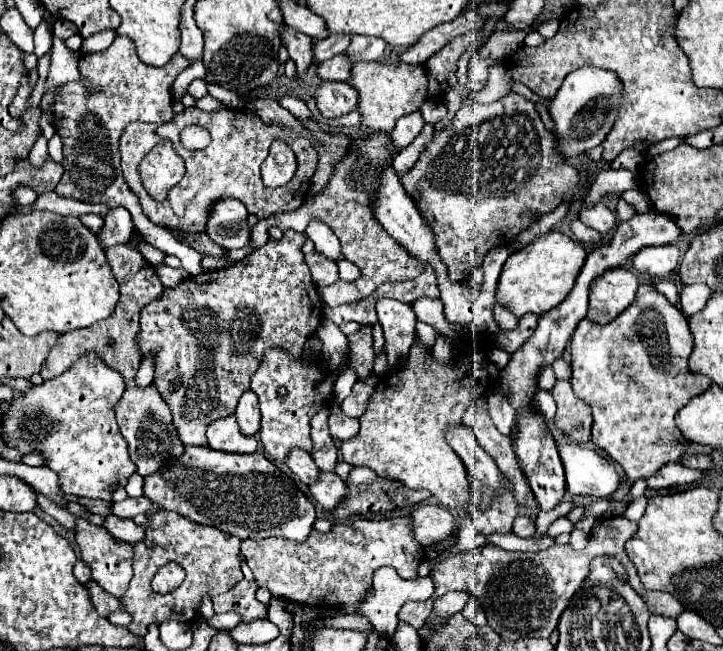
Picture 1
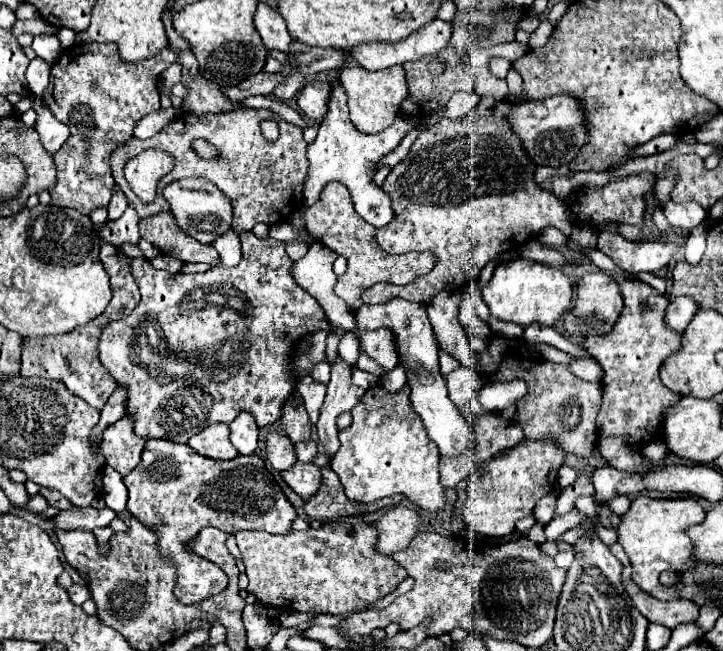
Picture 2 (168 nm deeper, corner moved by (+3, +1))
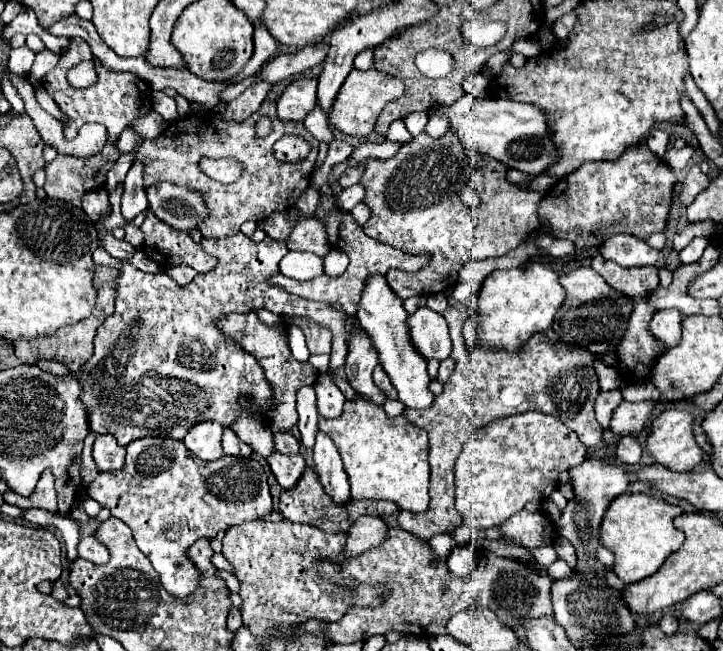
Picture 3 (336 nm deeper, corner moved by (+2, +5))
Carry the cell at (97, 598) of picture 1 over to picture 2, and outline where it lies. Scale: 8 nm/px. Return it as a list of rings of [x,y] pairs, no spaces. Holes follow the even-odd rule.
[[[73,584],[71,588],[67,588],[67,592],[69,592],[69,598],[73,600],[73,604],[77,604],[77,606],[81,606],[85,600],[91,598],[89,588],[81,586],[81,584]]]

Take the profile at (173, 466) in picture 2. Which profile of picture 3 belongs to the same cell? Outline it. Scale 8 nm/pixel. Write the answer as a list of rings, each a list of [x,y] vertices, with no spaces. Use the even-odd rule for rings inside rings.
[[[148,436],[130,442],[126,446],[124,468],[98,474],[88,488],[88,496],[94,498],[102,508],[108,508],[110,516],[120,518],[132,528],[138,548],[154,564],[154,570],[160,574],[162,586],[178,598],[186,598],[200,588],[200,572],[192,566],[190,560],[186,560],[186,548],[190,548],[198,538],[214,538],[220,530],[242,524],[246,520],[258,520],[260,516],[272,512],[272,496],[266,474],[256,460],[222,456],[214,462],[204,462],[196,456],[190,456],[182,440],[166,436]]]

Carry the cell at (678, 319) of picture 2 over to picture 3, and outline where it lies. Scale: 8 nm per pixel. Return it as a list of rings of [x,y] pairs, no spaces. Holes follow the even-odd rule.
[[[658,310],[650,320],[650,334],[662,342],[662,348],[674,348],[680,340],[680,322],[682,314],[678,310]]]

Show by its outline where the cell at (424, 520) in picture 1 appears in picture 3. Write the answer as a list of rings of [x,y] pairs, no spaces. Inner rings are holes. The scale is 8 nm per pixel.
[[[362,516],[348,528],[344,556],[358,556],[374,546],[378,546],[386,538],[386,522],[378,520],[376,516]]]

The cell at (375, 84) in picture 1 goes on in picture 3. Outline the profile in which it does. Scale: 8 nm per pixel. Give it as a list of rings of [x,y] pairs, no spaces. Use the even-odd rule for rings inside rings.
[[[370,68],[366,72],[352,70],[348,74],[348,78],[344,80],[344,84],[340,86],[340,92],[330,108],[328,126],[332,130],[338,130],[340,134],[346,134],[346,136],[366,138],[374,128],[374,122],[378,118],[380,108],[384,108],[390,100],[402,96],[402,92],[404,92],[404,84],[400,80],[382,76],[382,72],[374,72],[374,68]]]

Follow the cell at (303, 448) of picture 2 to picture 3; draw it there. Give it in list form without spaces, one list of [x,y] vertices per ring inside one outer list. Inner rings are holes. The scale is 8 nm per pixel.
[[[274,432],[274,450],[280,454],[298,454],[300,444],[290,432]]]

